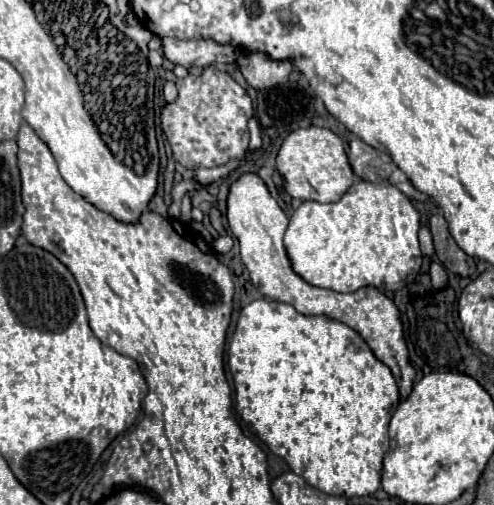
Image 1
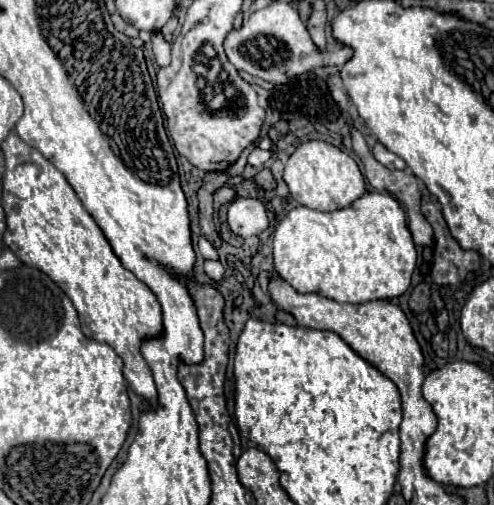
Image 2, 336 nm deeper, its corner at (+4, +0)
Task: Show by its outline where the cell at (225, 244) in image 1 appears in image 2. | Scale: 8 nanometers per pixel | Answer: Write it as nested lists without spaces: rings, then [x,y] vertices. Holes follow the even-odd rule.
[[[239,197],[229,207],[229,227],[241,237],[253,237],[269,229],[269,217],[263,197]]]

